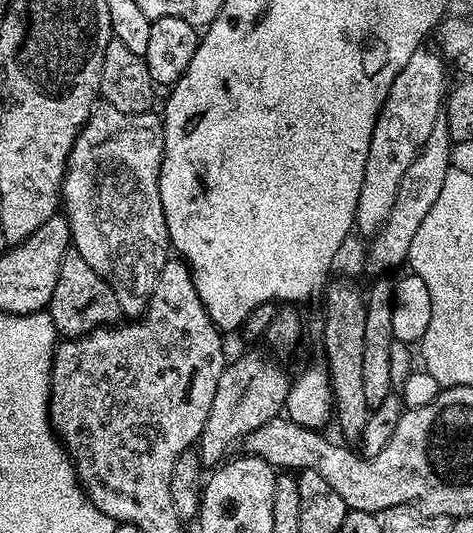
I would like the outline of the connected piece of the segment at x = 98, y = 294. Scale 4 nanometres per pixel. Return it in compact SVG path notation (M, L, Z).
M74 250L65 254L49 311L56 333L63 338L84 336L98 328L114 326L121 320L117 294L113 294L109 282L105 282L105 278L101 278L101 274L97 274L97 270L93 270L93 266Z

